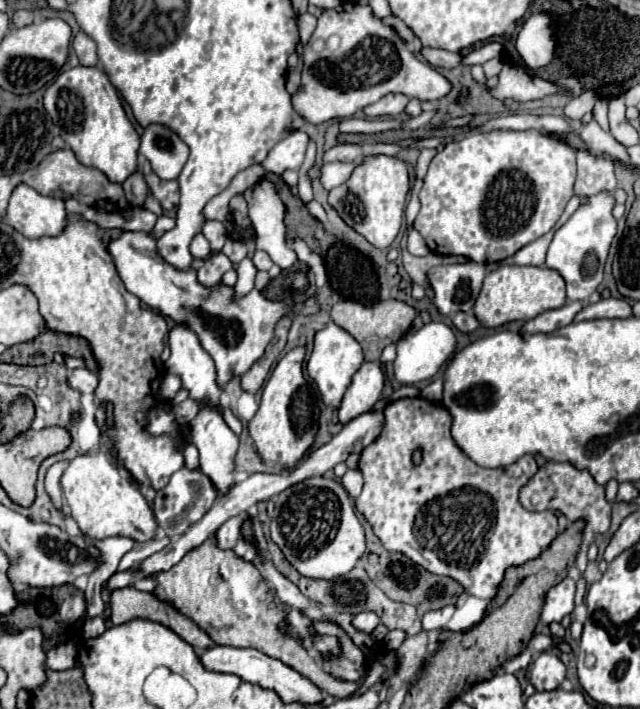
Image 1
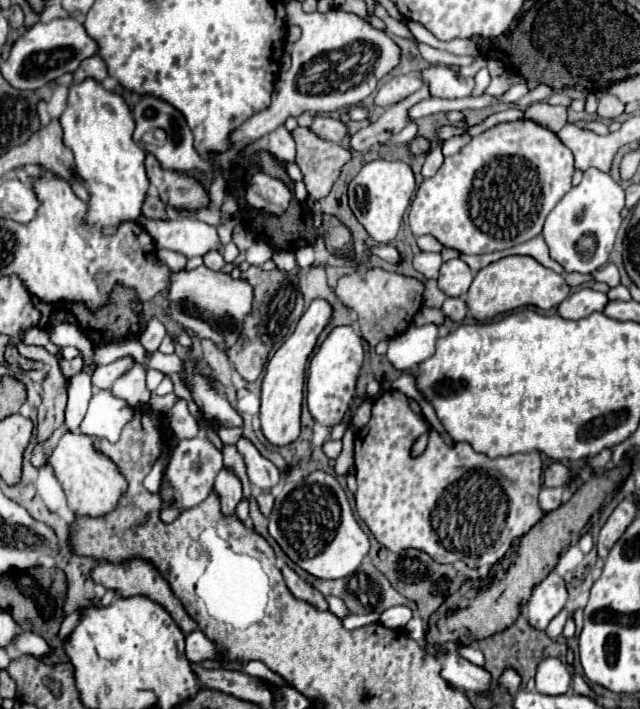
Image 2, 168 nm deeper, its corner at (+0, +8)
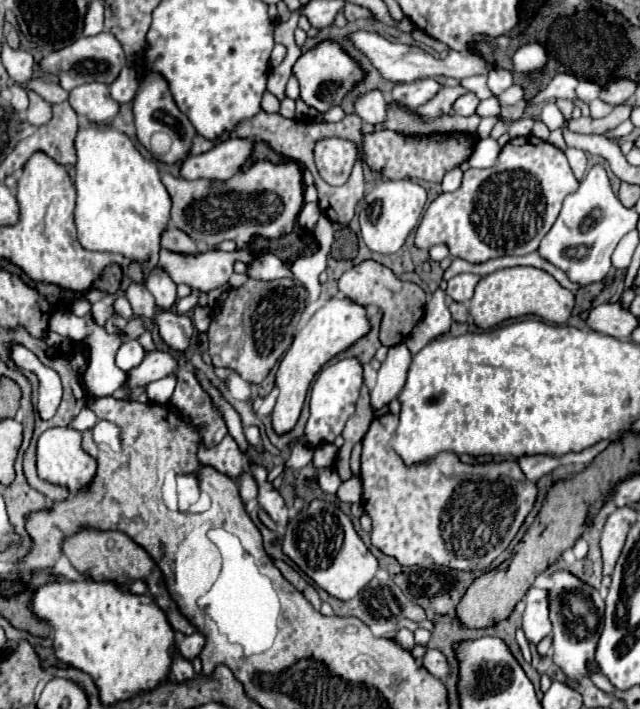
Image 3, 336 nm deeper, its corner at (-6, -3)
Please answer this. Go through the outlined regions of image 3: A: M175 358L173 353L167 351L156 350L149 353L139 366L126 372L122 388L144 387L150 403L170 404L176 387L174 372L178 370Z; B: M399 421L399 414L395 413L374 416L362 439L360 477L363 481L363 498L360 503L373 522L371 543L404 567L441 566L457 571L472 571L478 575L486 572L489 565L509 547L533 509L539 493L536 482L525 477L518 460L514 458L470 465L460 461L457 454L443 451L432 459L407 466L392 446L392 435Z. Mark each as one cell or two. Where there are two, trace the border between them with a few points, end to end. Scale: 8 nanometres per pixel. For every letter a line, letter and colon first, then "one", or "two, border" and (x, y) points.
A: two, border (173, 374), (171, 373), (154, 380), (145, 388)
B: one

